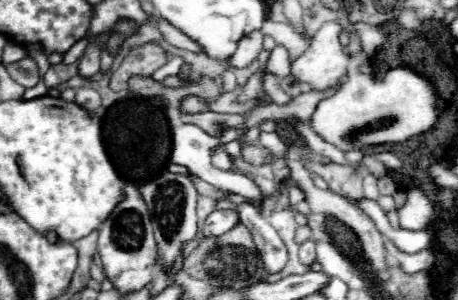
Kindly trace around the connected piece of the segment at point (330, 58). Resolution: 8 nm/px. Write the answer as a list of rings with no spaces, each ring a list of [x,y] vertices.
[[[340,20],[326,22],[314,36],[306,54],[292,62],[292,76],[308,82],[314,90],[336,86],[346,76],[348,54],[340,42],[344,26]]]

